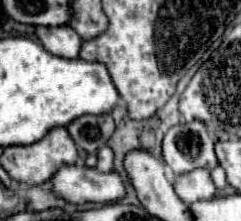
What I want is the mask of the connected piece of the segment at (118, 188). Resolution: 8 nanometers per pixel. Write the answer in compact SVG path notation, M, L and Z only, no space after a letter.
M63 165L51 177L51 189L69 203L111 203L125 193L123 181L115 171L99 173L97 169L79 165Z

